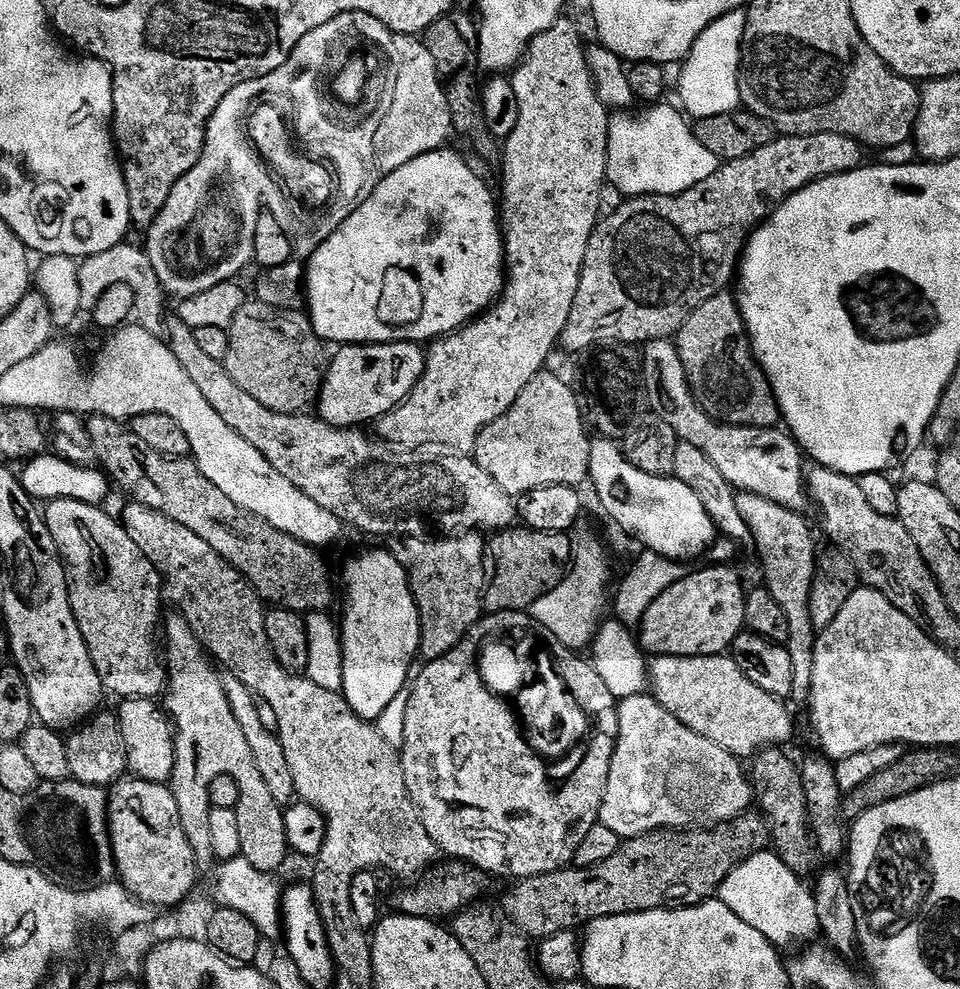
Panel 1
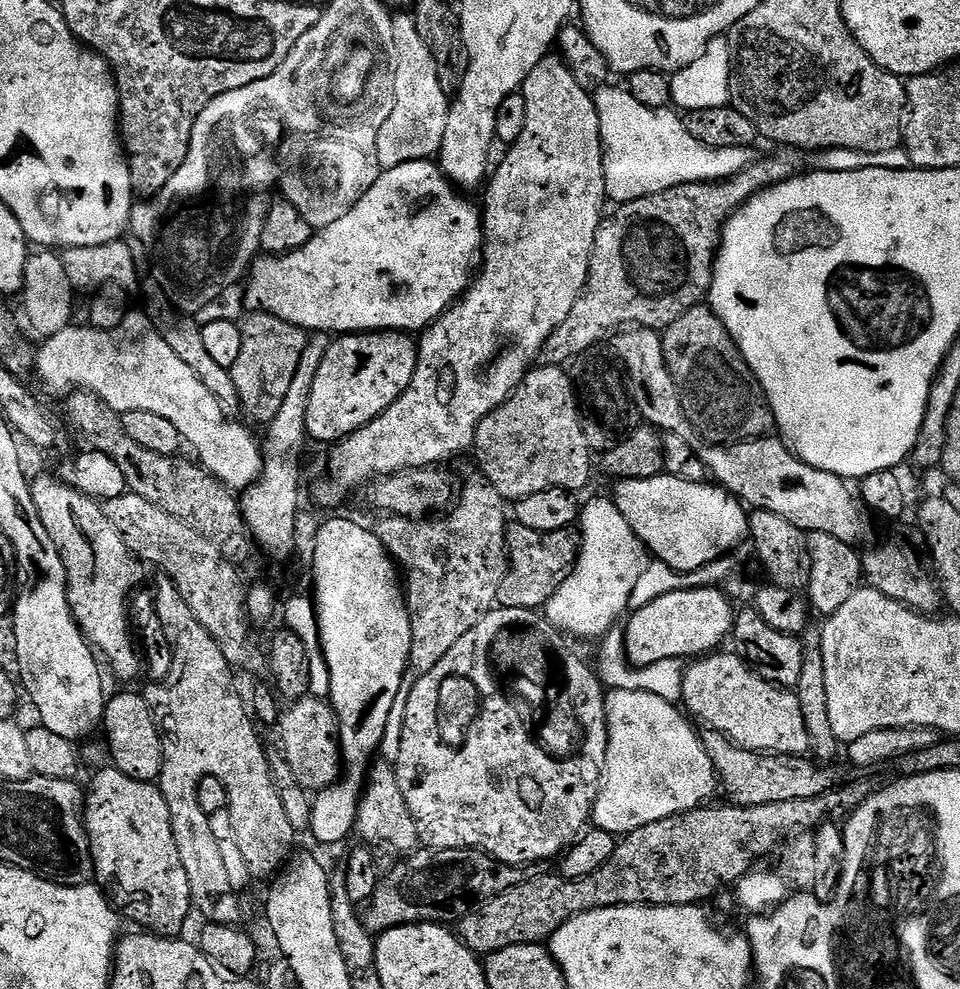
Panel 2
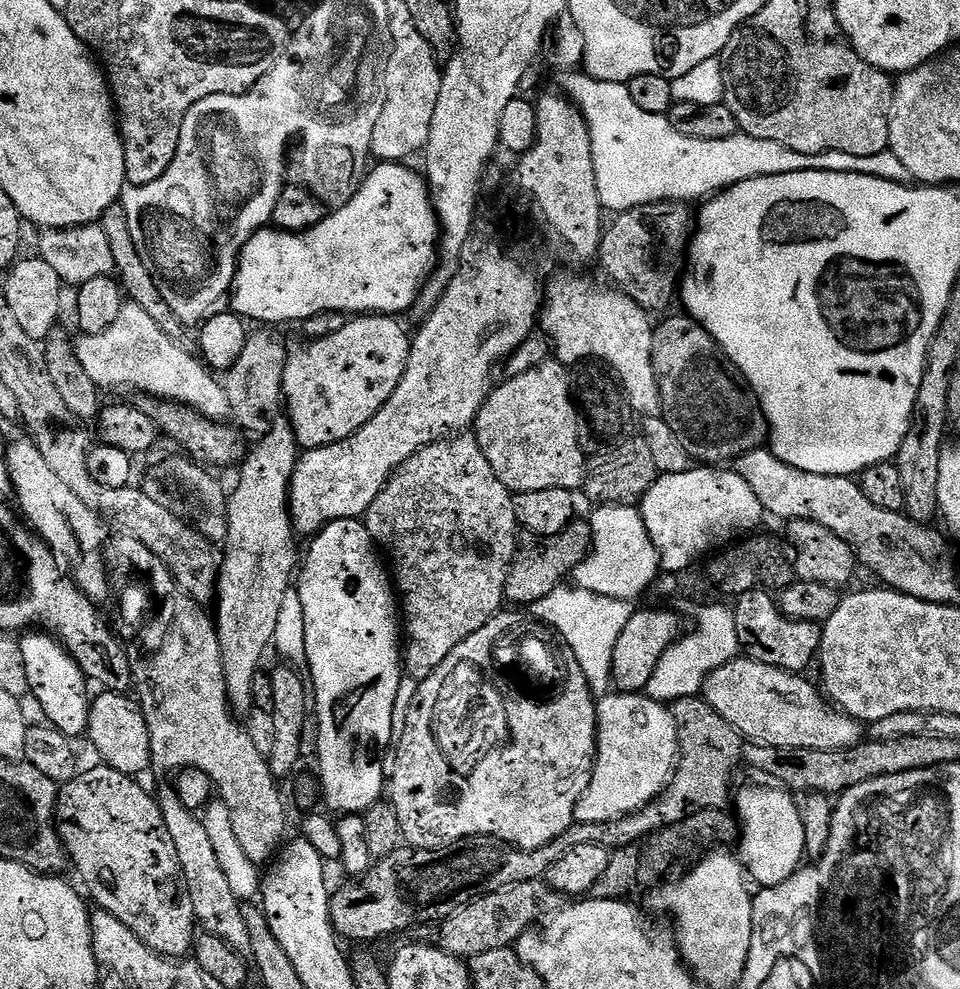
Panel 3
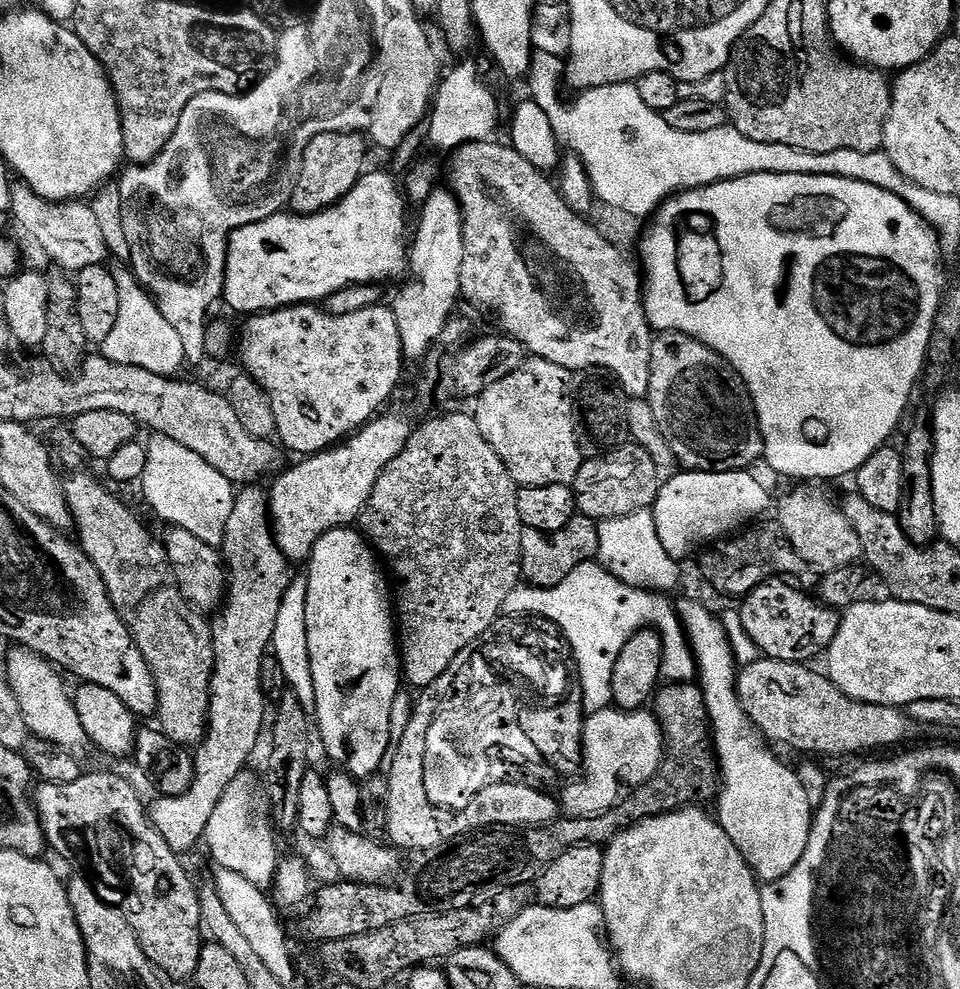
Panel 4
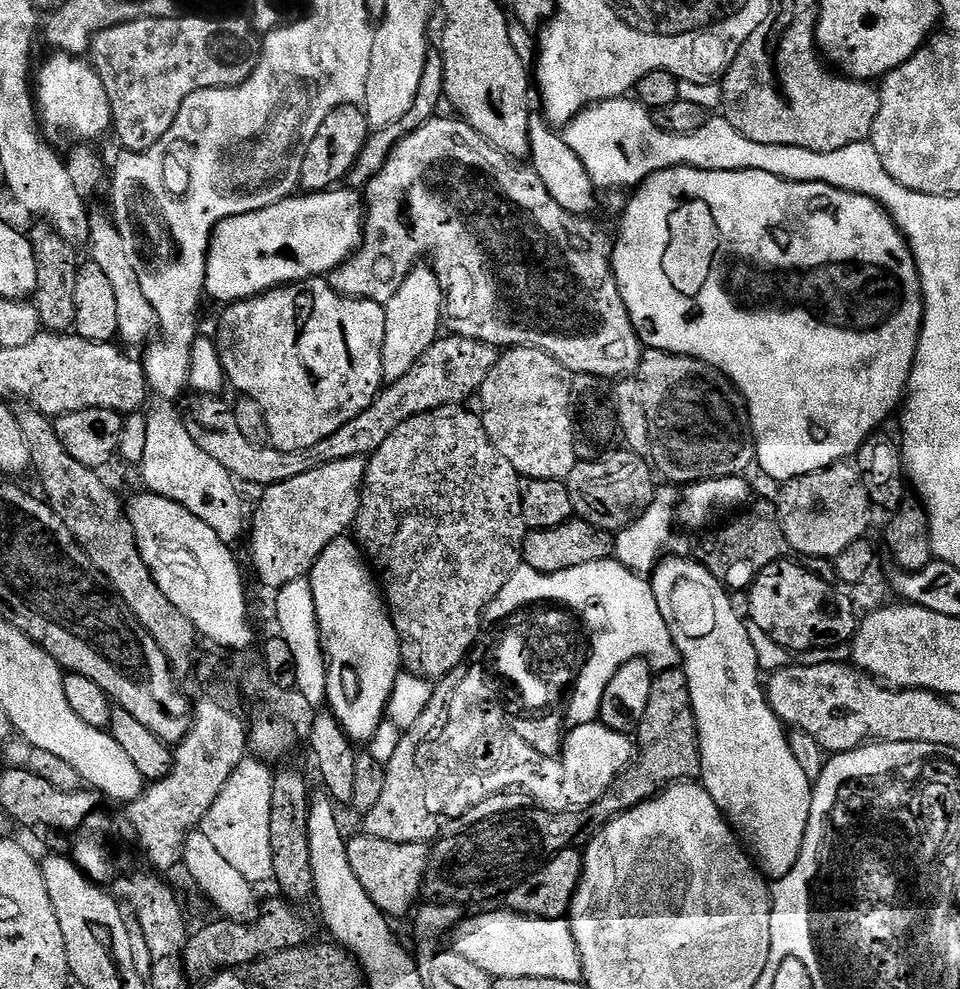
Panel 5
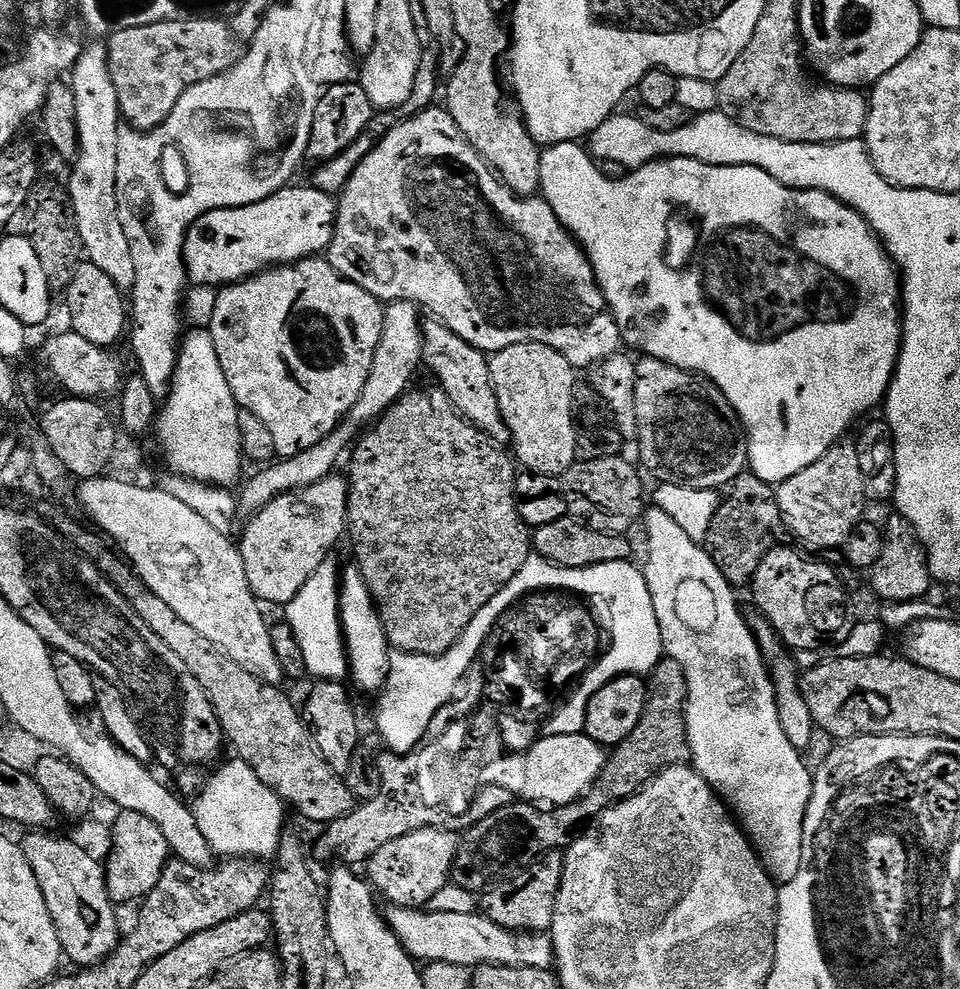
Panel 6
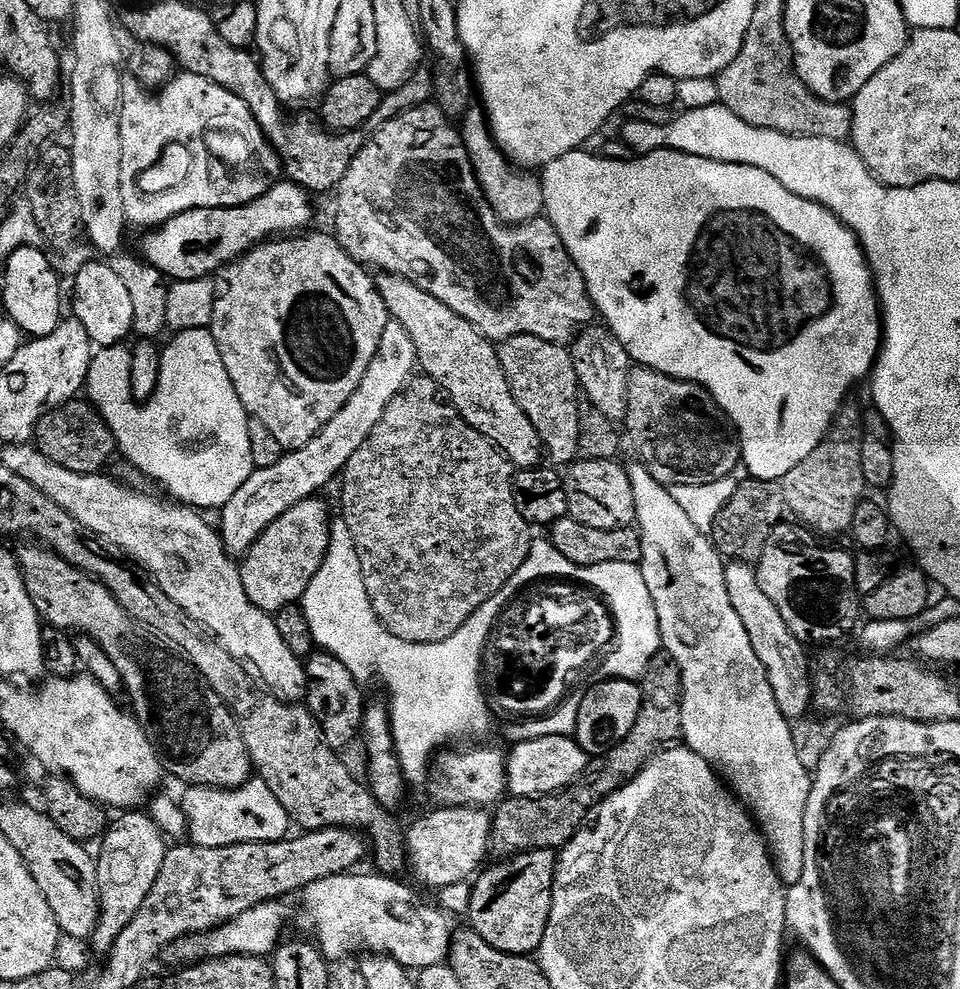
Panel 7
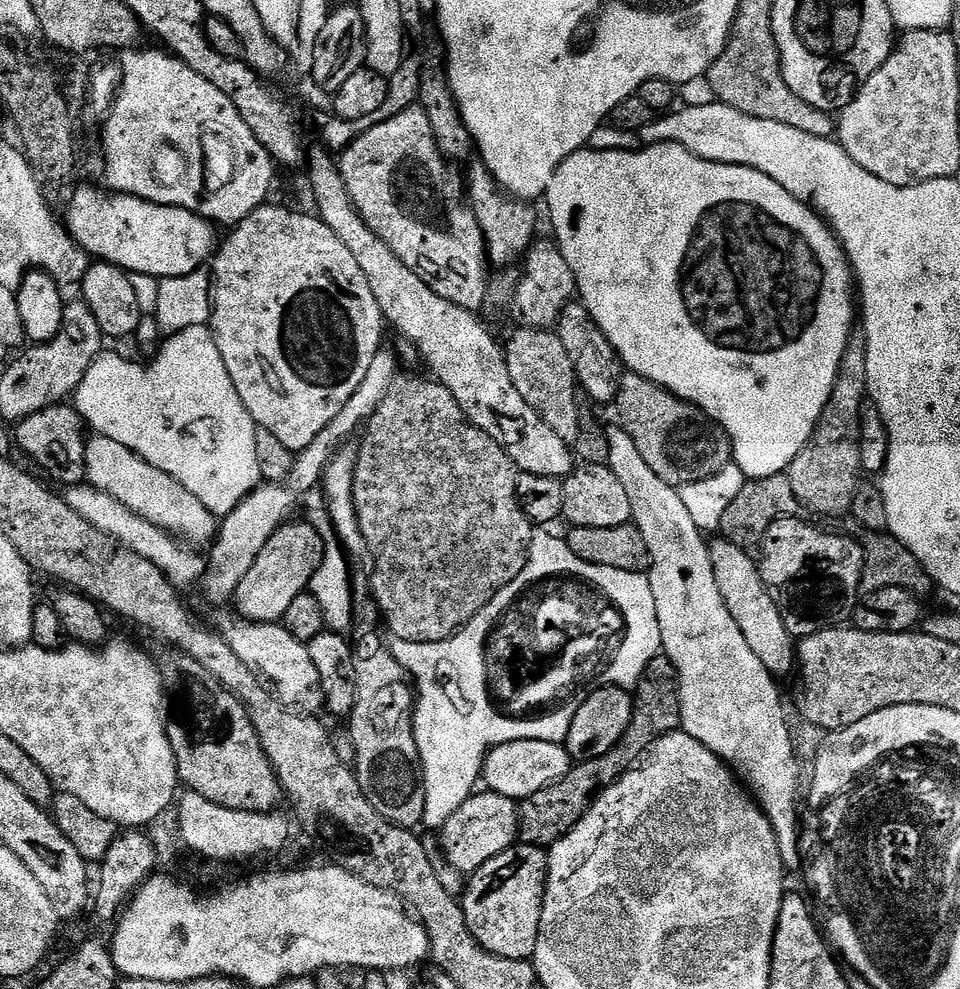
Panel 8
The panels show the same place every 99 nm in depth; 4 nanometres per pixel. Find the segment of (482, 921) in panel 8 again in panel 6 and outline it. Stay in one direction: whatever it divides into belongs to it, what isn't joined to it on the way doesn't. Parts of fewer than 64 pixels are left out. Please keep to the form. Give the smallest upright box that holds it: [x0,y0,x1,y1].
[483,852,564,933]

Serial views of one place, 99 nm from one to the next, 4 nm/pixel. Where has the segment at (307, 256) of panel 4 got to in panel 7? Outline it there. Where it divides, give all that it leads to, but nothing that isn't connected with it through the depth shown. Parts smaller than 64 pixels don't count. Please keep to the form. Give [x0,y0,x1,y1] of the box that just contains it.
[144,183,313,282]

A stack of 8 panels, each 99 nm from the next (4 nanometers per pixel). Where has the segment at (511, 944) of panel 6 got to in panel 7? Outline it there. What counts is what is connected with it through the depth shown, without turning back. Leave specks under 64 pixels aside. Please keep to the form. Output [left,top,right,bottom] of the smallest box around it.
[299,874,454,970]

